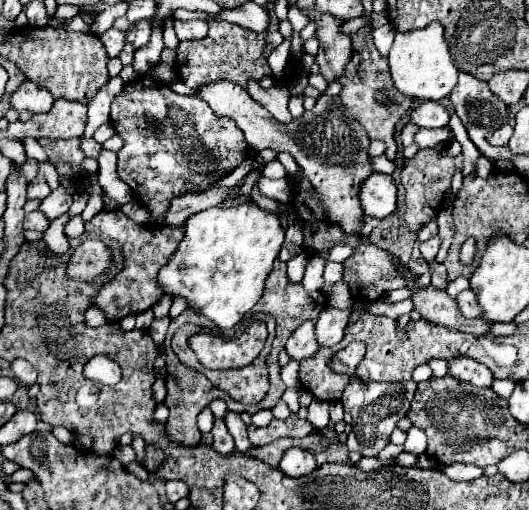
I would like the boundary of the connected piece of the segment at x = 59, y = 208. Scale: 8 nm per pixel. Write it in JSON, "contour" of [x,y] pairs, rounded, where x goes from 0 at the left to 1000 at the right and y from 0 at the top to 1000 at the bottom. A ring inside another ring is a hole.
{"contour":[[[112,365],[108,373],[100,373],[100,376],[78,396],[78,412],[81,412],[81,420],[89,420],[93,431],[104,431],[104,427],[112,427],[115,420],[123,420],[123,416],[130,412],[130,404],[134,404],[134,380],[130,380],[119,365]]]}

